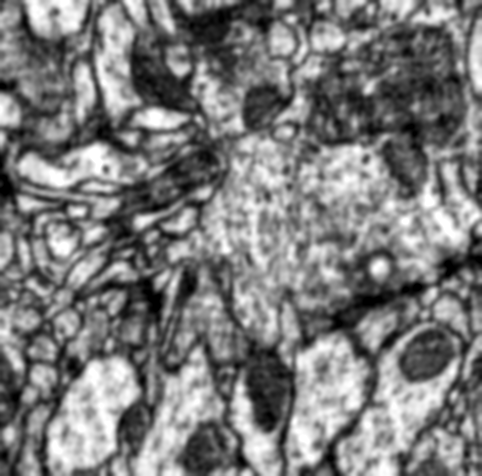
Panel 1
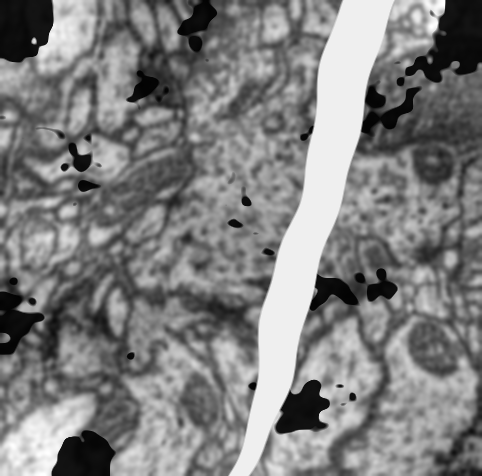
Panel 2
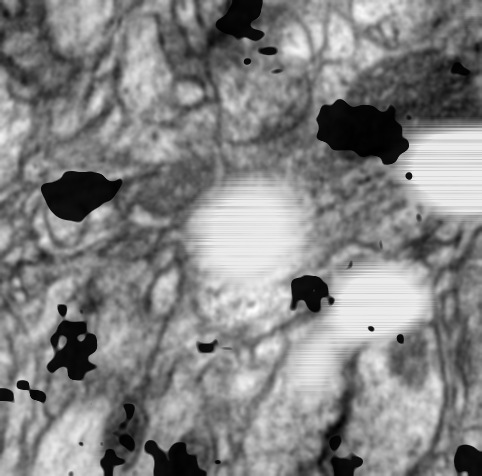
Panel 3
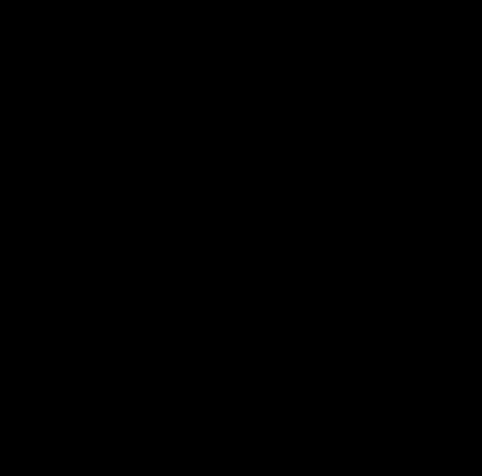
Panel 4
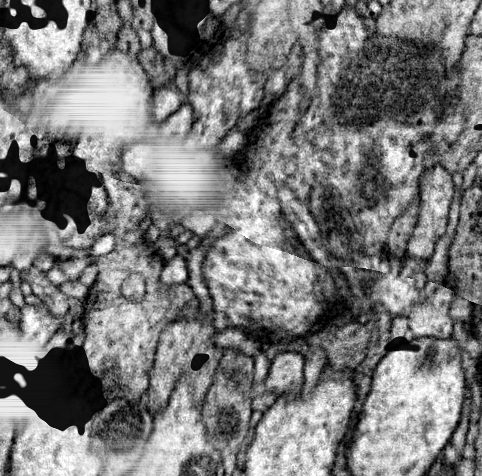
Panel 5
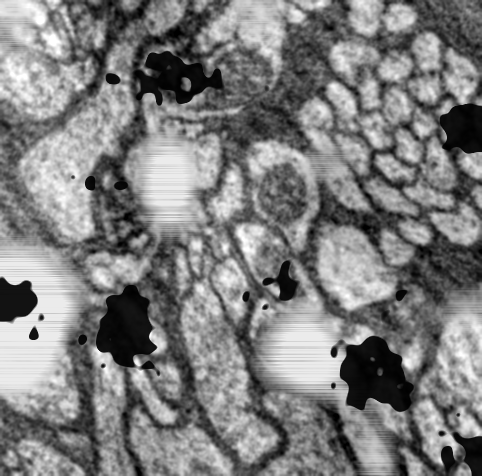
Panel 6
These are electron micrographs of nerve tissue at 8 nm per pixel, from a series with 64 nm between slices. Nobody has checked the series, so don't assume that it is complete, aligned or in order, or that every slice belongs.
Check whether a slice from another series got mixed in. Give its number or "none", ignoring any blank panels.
6

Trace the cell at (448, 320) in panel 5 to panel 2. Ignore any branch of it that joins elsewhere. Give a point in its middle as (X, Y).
(426, 301)

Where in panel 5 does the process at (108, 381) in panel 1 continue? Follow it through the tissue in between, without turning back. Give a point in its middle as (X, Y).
(54, 466)

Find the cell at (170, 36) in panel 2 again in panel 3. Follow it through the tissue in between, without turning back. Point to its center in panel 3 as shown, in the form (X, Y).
(187, 14)

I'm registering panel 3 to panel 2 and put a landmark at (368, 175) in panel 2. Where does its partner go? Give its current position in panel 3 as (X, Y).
(357, 183)

